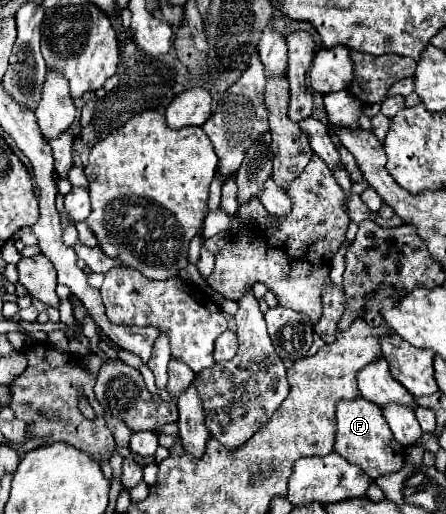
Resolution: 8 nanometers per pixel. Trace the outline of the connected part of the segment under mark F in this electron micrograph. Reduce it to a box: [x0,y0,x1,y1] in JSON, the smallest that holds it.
[334,396,404,478]

